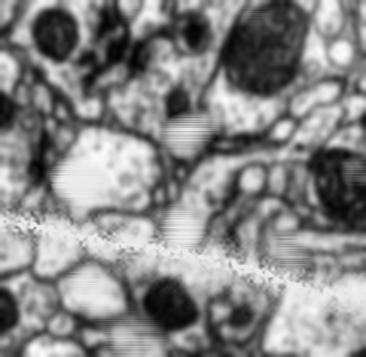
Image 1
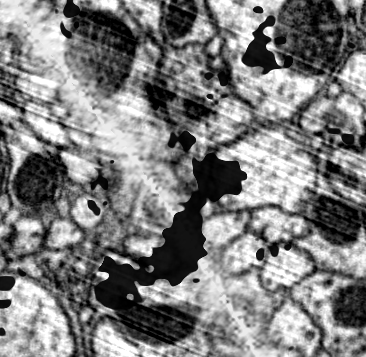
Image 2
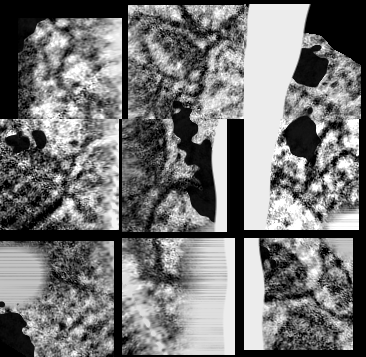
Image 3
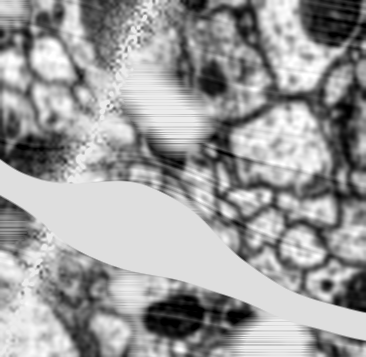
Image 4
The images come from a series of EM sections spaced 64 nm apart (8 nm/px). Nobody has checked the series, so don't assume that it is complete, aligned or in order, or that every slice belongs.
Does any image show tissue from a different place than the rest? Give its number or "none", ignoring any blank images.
3

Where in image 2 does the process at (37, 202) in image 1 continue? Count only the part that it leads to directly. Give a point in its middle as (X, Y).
(266, 169)

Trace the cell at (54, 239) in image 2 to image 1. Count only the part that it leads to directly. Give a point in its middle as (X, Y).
(283, 222)

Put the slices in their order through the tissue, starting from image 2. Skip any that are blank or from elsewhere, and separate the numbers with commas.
2, 4, 1

